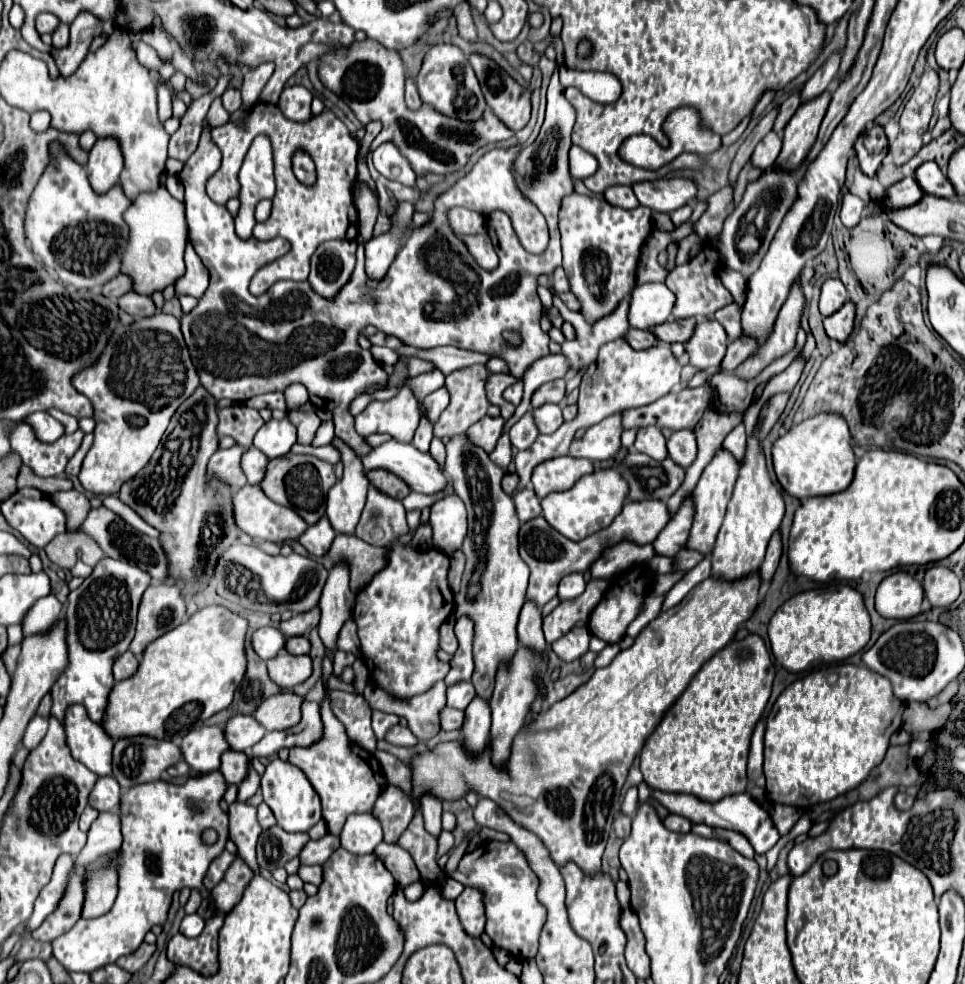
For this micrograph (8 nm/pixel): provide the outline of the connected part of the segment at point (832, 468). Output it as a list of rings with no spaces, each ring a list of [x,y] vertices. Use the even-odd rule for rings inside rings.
[[[814,414],[800,424],[794,424],[772,446],[774,472],[782,488],[794,498],[810,498],[836,494],[848,488],[854,478],[854,452],[850,444],[850,430],[846,420],[838,414]]]

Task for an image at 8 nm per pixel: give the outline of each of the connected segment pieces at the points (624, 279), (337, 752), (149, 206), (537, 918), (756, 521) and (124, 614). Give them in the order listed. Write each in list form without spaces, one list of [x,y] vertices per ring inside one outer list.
[[[576,192],[562,200],[562,266],[570,280],[572,292],[582,302],[582,314],[588,322],[596,322],[602,316],[610,314],[618,306],[618,302],[634,290],[640,248],[650,232],[652,210],[646,206],[622,210],[608,204],[606,200],[582,196]]]
[[[324,656],[324,660],[322,660],[322,680],[324,680],[326,696],[320,702],[320,716],[322,716],[322,724],[324,724],[322,740],[314,742],[306,748],[292,748],[290,750],[290,762],[296,764],[298,768],[302,768],[304,774],[308,776],[310,784],[314,786],[314,790],[318,792],[318,796],[322,800],[322,816],[326,820],[328,830],[334,836],[338,836],[350,814],[372,810],[376,798],[386,788],[386,778],[382,774],[382,768],[380,768],[376,756],[366,752],[364,748],[358,748],[358,744],[354,744],[346,736],[346,730],[342,728],[340,720],[330,710],[330,702],[328,702],[328,692],[330,692],[328,678],[330,676],[332,676],[332,660],[328,656]]]
[[[166,188],[154,192],[140,192],[132,206],[124,212],[130,228],[130,240],[122,254],[120,272],[134,280],[134,292],[152,296],[174,284],[184,272],[184,248],[188,244],[188,228],[184,220],[184,204],[174,200]]]
[[[484,842],[474,852],[464,854],[458,868],[448,874],[464,886],[478,888],[484,894],[486,934],[510,956],[530,960],[538,950],[538,936],[546,922],[546,908],[538,902],[538,878],[530,870],[524,854],[512,842]]]
[[[756,422],[754,432],[748,436],[746,454],[742,458],[742,466],[738,472],[738,480],[734,484],[732,498],[728,502],[726,518],[724,518],[724,524],[718,532],[718,538],[712,550],[712,574],[724,580],[738,580],[760,568],[764,554],[766,554],[768,540],[778,530],[782,516],[784,516],[782,494],[772,484],[768,470],[766,470],[764,452],[758,440],[758,424],[760,422]]]
[[[104,556],[92,574],[68,594],[66,602],[66,646],[68,646],[68,666],[62,676],[54,682],[52,694],[52,714],[62,722],[64,712],[70,704],[82,704],[92,722],[100,722],[108,704],[108,694],[114,686],[112,664],[116,656],[128,650],[134,628],[136,612],[142,592],[148,588],[150,576],[138,566],[126,564]]]

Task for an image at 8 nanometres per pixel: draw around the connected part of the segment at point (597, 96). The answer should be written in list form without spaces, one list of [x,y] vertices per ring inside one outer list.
[[[562,66],[558,74],[560,74],[560,84],[564,88],[576,86],[582,90],[582,94],[586,94],[590,100],[600,104],[612,104],[622,94],[622,86],[618,78],[608,72],[580,72]]]

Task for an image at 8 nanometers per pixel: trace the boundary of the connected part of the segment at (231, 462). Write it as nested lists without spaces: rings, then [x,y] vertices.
[[[232,446],[228,450],[216,450],[208,462],[206,476],[226,486],[232,486],[236,490],[242,488],[246,484],[246,476],[242,474],[242,468],[240,468],[240,456],[244,450],[246,448],[242,446]]]

